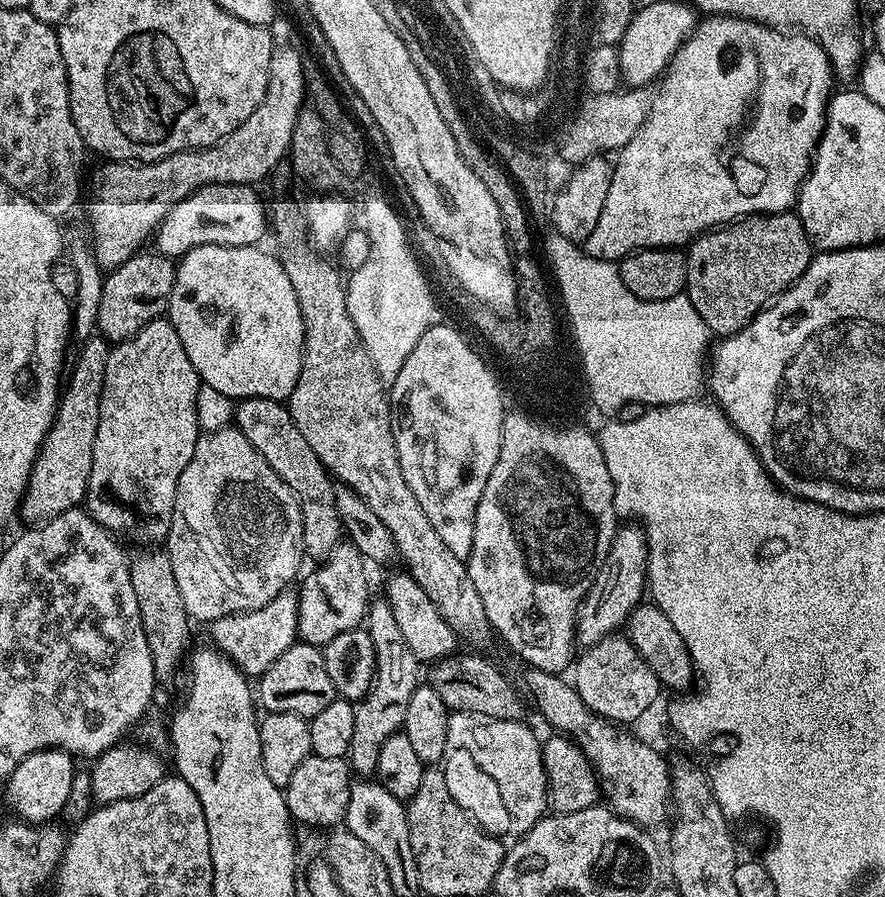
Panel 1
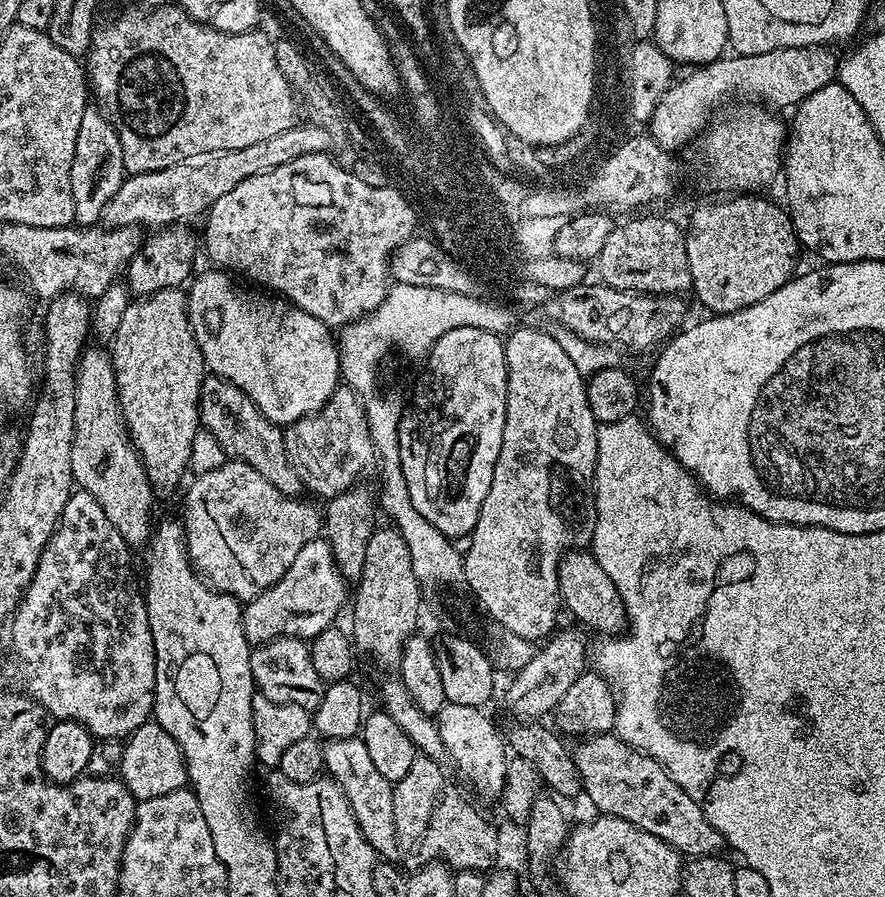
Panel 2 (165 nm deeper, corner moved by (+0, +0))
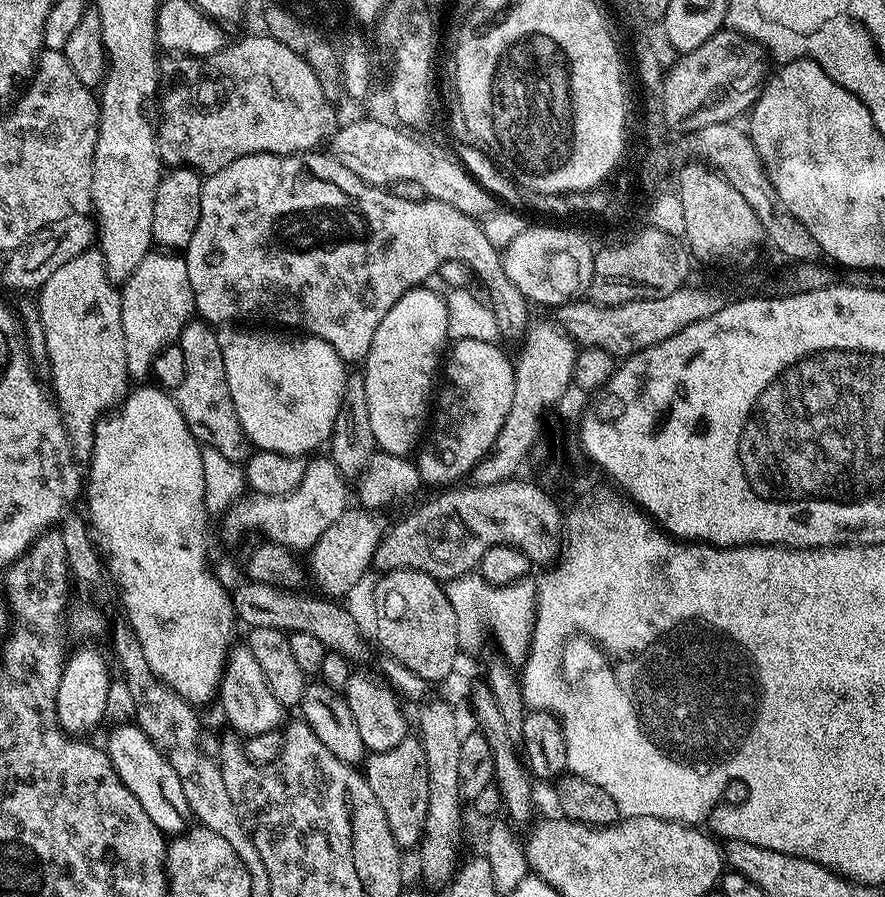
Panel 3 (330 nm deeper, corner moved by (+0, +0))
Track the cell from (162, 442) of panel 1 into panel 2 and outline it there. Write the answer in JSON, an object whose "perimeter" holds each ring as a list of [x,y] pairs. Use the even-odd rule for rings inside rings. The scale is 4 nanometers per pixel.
{"perimeter":[[[163,288],[153,296],[133,299],[126,314],[122,314],[122,322],[118,322],[116,337],[110,341],[110,355],[128,436],[148,471],[153,489],[168,492],[178,487],[184,471],[189,471],[190,446],[194,446],[194,434],[202,427],[200,385],[204,383],[206,369],[190,326],[187,295],[180,288]]]}

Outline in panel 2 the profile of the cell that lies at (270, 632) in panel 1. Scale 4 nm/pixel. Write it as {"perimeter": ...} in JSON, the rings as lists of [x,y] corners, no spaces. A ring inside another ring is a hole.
{"perimeter":[[[327,539],[306,542],[306,546],[298,550],[294,562],[290,562],[290,570],[286,570],[274,586],[262,590],[262,594],[243,605],[244,633],[249,645],[269,644],[280,636],[296,636],[299,640],[310,642],[322,634],[322,630],[333,627],[344,599],[346,604],[350,596],[349,585],[347,588],[344,583],[346,577],[337,566]]]}

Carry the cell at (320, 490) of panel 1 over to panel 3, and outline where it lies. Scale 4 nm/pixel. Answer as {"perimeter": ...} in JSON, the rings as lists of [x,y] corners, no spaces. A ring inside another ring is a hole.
{"perimeter":[[[199,318],[193,319],[180,332],[179,348],[180,356],[184,359],[184,377],[174,391],[174,399],[190,434],[194,434],[200,445],[220,451],[225,458],[247,461],[250,441],[242,430],[242,422],[238,422],[238,414],[230,398],[217,329]]]}

